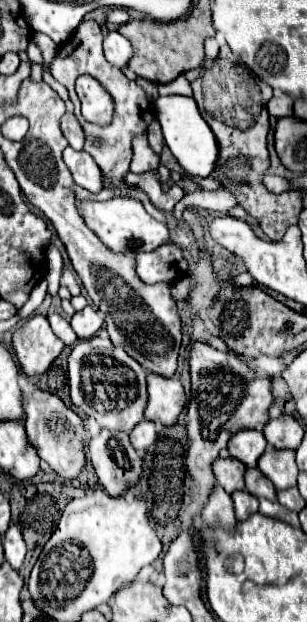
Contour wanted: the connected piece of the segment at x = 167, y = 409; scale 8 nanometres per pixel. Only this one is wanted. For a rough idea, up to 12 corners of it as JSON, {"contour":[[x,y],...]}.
{"contour":[[147,377],[147,421],[177,423],[185,391],[177,377]]}

